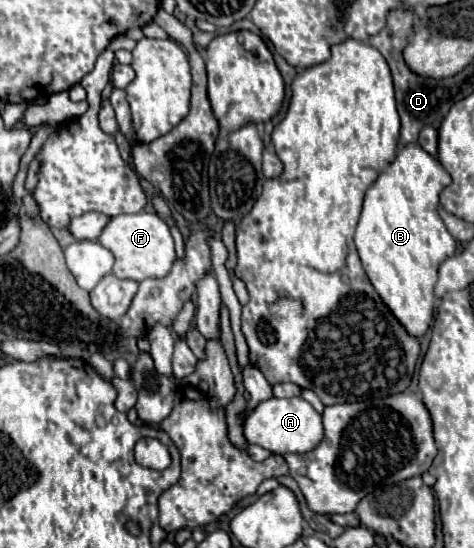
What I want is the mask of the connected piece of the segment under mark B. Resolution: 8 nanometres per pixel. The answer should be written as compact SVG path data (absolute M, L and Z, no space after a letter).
M418 145L402 147L396 159L380 173L378 181L366 191L364 207L354 235L354 243L358 247L358 255L370 283L384 299L384 305L408 331L408 335L416 339L420 339L428 331L434 319L434 285L438 281L438 267L456 251L456 241L438 215L438 195L446 185L450 185L450 181L452 179L444 171L444 167L424 149L420 149Z

